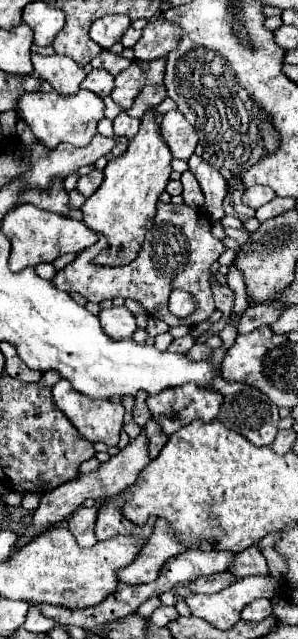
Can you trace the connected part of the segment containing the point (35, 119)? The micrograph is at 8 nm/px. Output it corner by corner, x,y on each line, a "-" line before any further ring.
78,91
76,95
62,97
58,93
24,93
18,99
18,111
24,123
32,129
38,141
42,141
48,149
56,149
58,143
86,145
92,135
96,135
96,123
104,117
104,103
98,95
90,91

